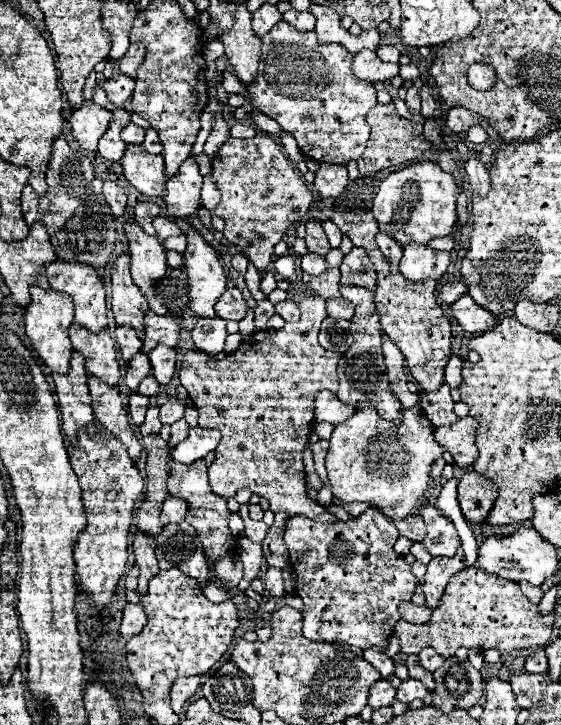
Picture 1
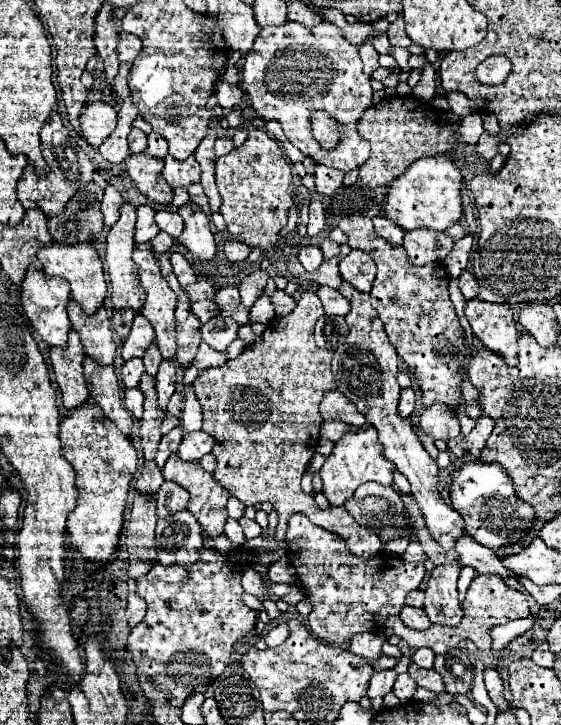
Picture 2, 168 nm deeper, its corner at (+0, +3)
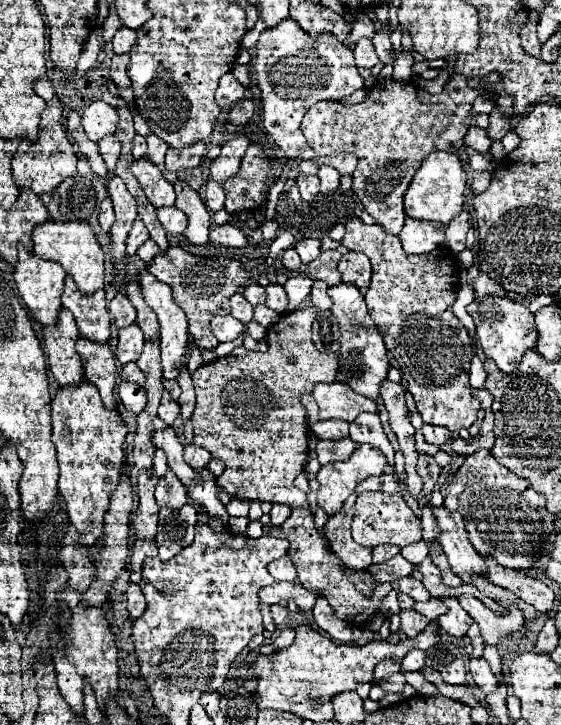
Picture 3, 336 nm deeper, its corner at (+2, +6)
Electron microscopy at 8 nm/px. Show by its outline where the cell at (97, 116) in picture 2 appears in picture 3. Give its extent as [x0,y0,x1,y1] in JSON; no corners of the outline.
[82,101,118,141]

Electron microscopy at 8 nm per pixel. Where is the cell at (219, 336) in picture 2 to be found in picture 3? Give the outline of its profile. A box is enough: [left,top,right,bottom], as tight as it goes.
[210,315,244,343]

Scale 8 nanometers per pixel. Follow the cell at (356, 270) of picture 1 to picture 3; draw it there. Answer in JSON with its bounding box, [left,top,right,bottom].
[338,251,370,293]

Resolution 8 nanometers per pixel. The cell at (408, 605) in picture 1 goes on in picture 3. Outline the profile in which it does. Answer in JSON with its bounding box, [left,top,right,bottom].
[400,609,428,637]

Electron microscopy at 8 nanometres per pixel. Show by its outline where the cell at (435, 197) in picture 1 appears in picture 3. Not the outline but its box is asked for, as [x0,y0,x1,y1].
[404,151,468,223]

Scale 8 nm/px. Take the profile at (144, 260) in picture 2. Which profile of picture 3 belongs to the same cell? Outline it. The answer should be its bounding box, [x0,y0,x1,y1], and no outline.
[138,269,188,379]

